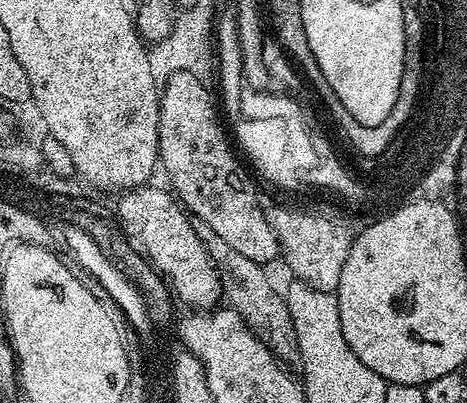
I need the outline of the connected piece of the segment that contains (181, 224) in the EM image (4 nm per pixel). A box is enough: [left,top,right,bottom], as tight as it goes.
[117,183,221,311]

